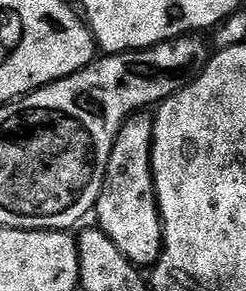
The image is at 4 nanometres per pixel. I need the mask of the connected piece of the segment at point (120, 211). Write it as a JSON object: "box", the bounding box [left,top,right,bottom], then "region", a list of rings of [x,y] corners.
{"box":[95,113,163,269],"region":[[[149,113],[131,115],[125,120],[109,154],[103,189],[95,208],[96,226],[119,245],[119,253],[138,269],[152,268],[161,256],[163,241],[161,214],[153,184],[153,162],[149,156],[153,151],[153,121],[154,116]]]}

